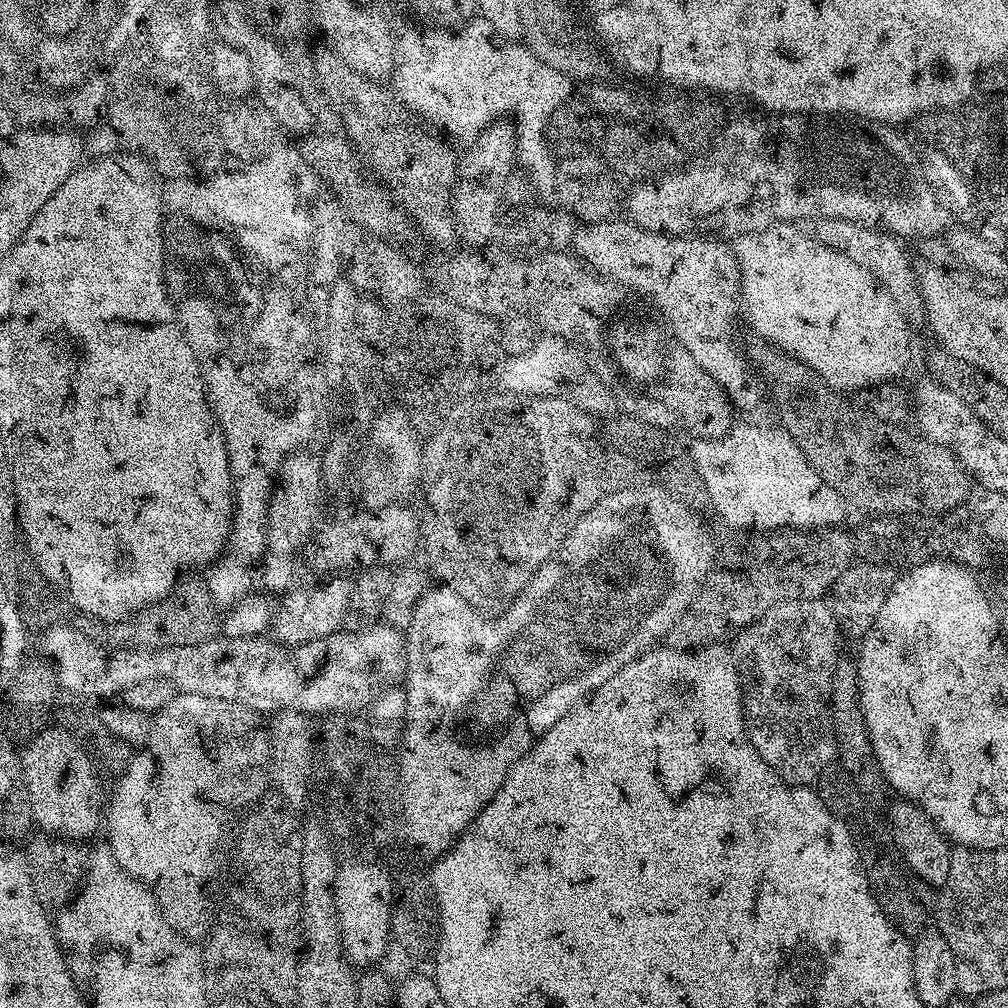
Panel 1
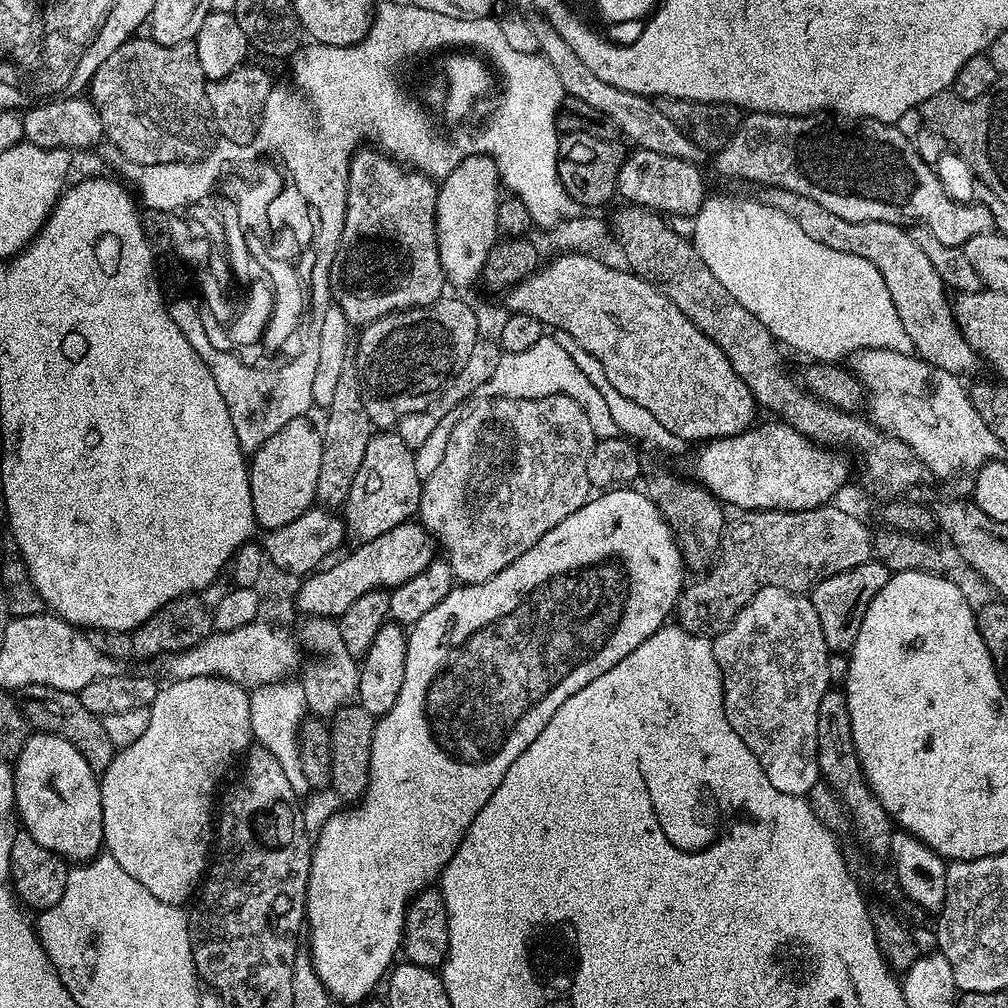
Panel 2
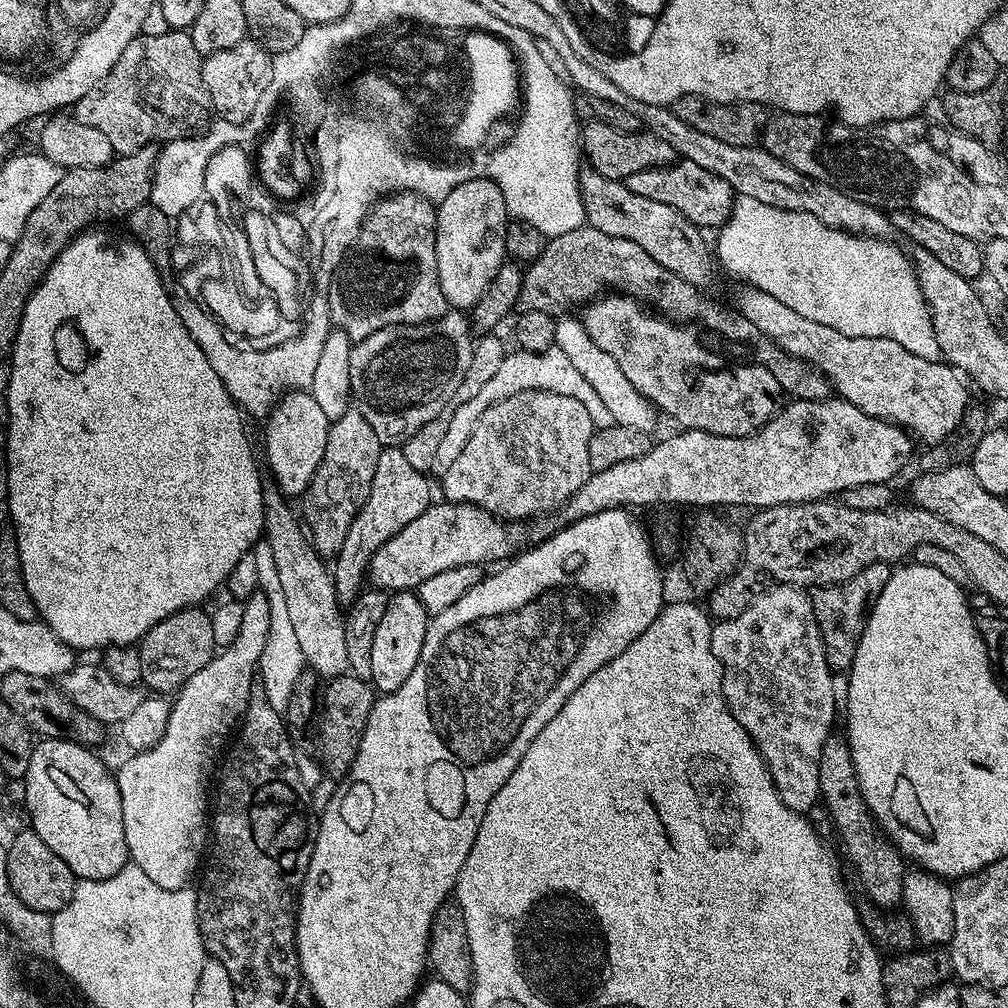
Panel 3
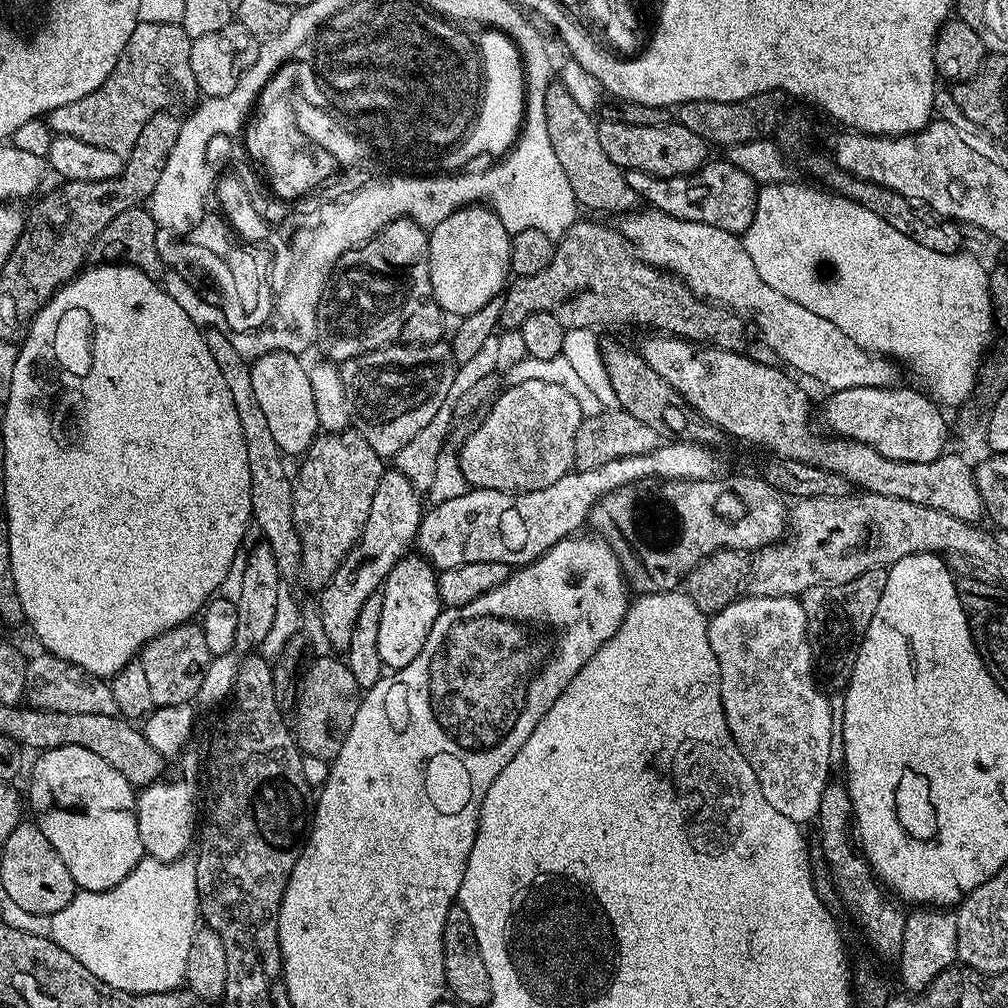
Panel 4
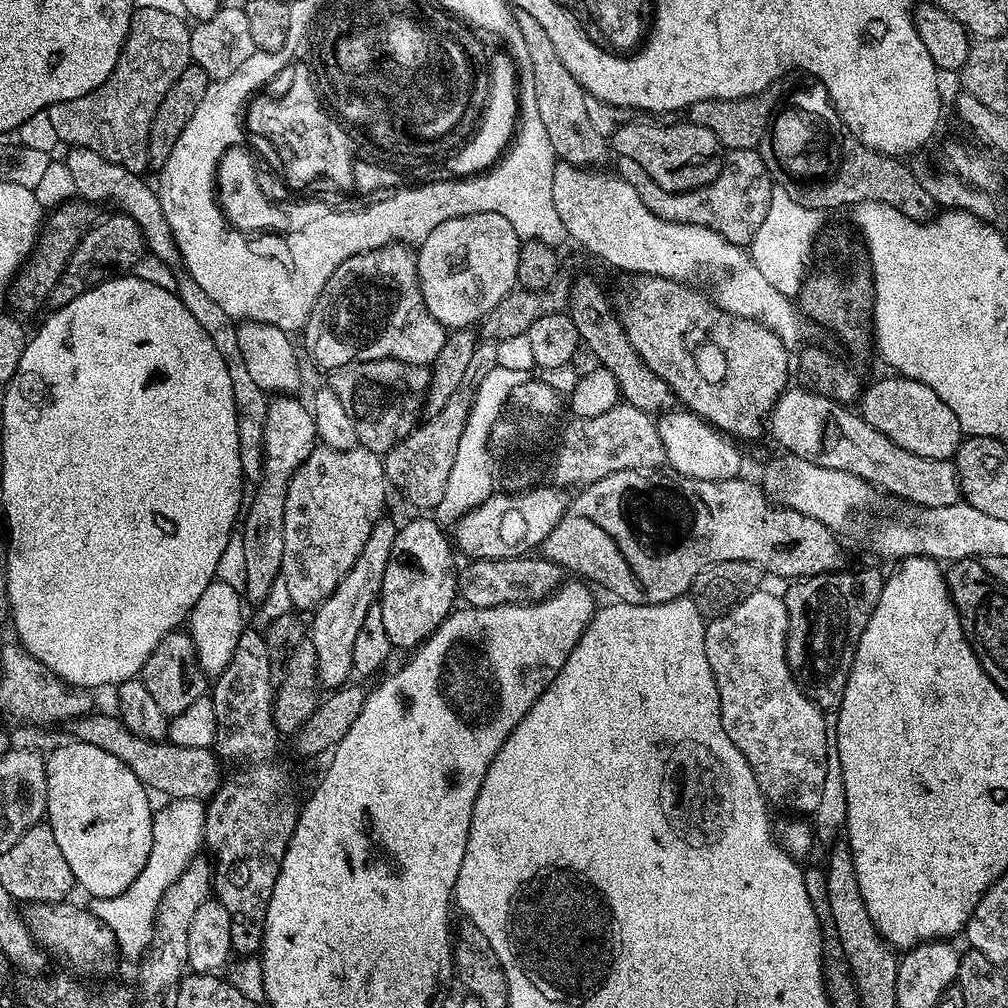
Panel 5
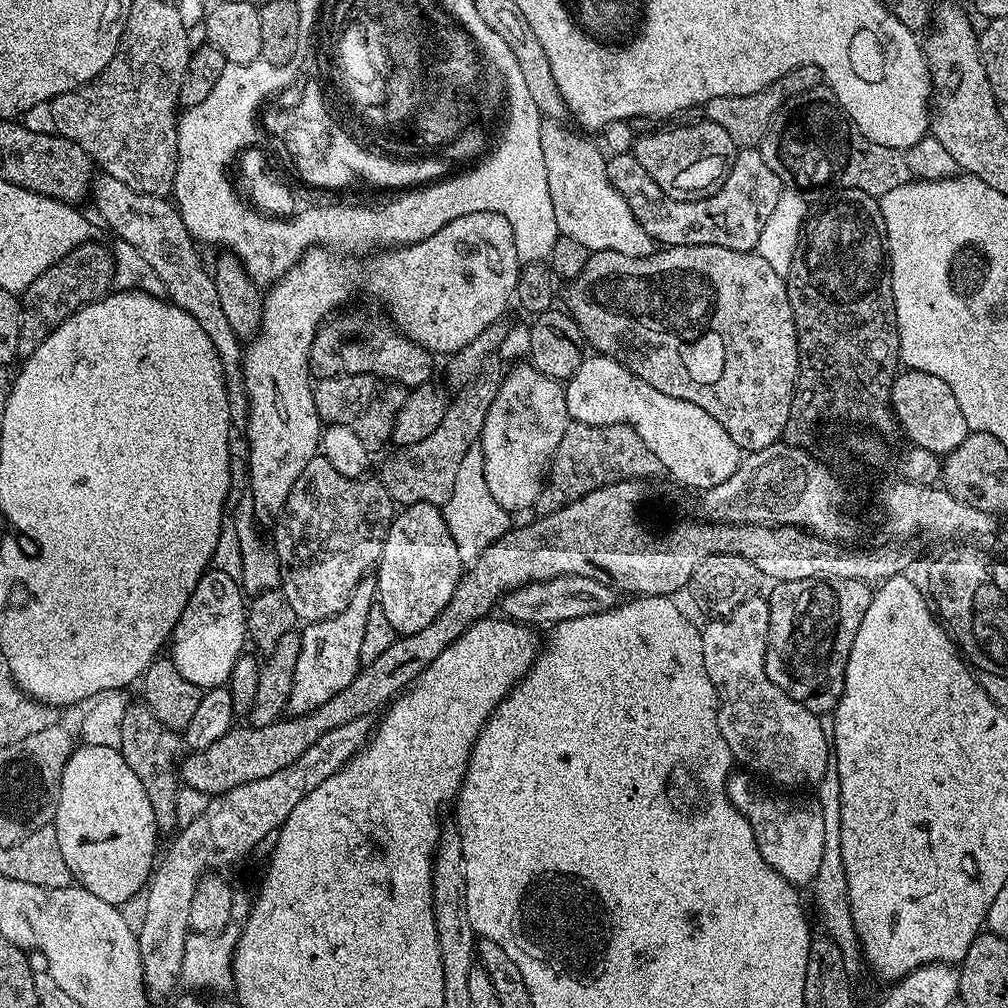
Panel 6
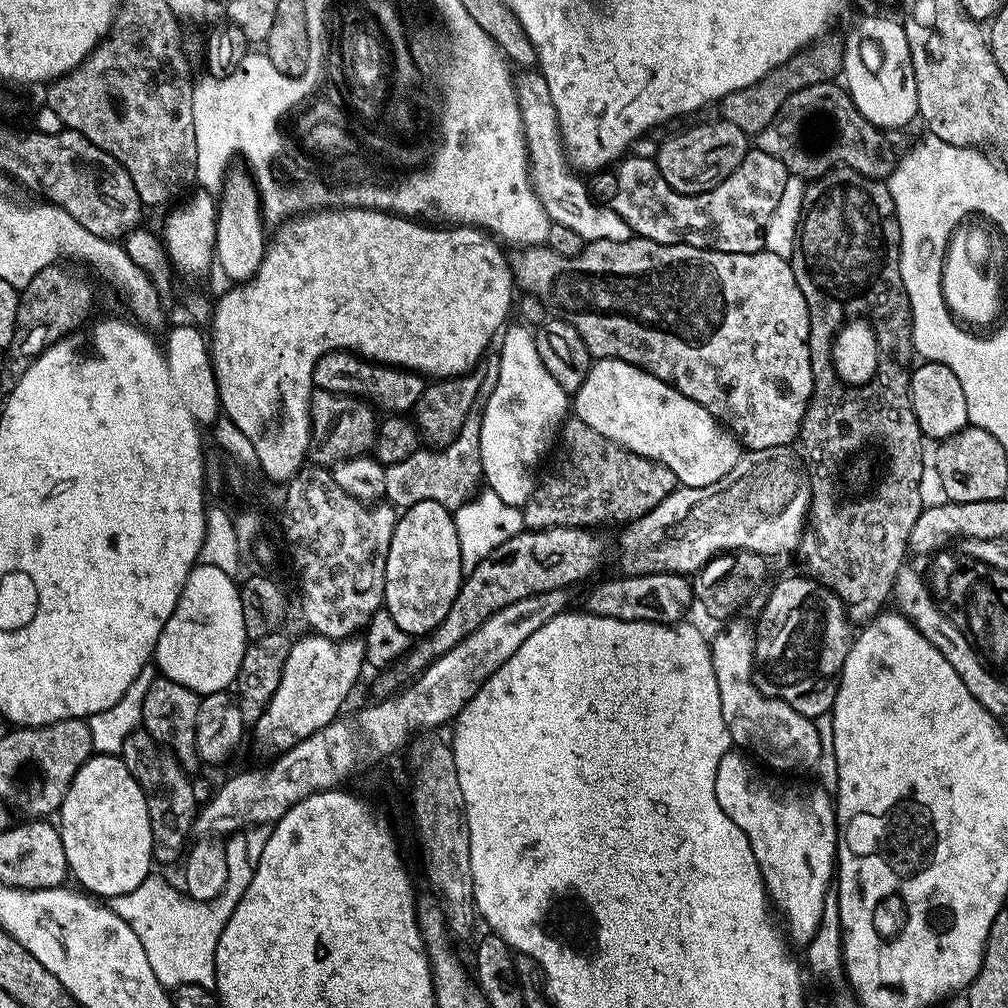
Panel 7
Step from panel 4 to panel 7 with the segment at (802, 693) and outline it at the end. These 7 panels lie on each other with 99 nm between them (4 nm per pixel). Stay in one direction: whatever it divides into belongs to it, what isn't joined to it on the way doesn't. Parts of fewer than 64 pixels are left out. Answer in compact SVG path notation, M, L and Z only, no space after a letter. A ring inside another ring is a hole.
M732 618L723 625L724 628L715 637L711 637L710 643L712 646L712 665L714 666L714 678L718 678L718 698L722 698L722 718L726 722L726 730L730 730L730 738L733 745L737 749L743 750L749 757L755 758L761 765L767 766L769 769L775 770L780 774L792 774L788 772L796 772L799 768L815 769L818 758L820 757L820 739L818 738L818 730L816 729L816 721L813 717L803 716L798 714L795 704L788 704L785 700L778 698L770 698L766 694L762 694L762 690L758 690L758 686L752 681L752 667L756 661L756 632L741 618Z

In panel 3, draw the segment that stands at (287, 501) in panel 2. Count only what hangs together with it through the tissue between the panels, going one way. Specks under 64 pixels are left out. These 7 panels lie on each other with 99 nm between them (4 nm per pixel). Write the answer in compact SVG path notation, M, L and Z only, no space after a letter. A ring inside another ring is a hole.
M306 390L285 393L270 411L266 424L264 446L266 460L277 482L277 489L287 497L299 497L308 488L312 476L325 453L331 420L321 410L313 396Z

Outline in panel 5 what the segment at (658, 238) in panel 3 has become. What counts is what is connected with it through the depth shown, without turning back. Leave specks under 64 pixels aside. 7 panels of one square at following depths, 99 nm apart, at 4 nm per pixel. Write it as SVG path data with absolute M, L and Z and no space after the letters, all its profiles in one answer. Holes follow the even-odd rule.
M516 12L518 30L522 30L522 38L526 38L526 46L530 46L530 62L534 66L534 98L538 101L538 114L546 125L546 134L550 138L550 146L557 157L565 164L596 166L604 155L609 155L610 148L606 136L596 129L592 121L592 112L588 109L589 97L584 87L566 70L562 58L558 58L558 50L550 43L546 30L531 14Z

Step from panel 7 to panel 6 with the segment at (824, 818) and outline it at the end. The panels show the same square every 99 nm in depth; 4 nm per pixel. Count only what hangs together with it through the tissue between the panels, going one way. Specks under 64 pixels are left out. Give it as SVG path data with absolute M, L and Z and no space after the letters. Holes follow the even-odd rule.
M736 770L728 777L728 797L730 802L746 818L746 822L750 822L750 826L754 830L756 845L766 863L774 870L778 870L778 874L782 874L782 878L786 878L792 884L797 886L811 885L818 873L818 866L821 865L822 846L825 841L822 810L815 799L799 800L796 797L799 795L796 794L771 796L770 793L764 792L763 786L765 787L751 771Z

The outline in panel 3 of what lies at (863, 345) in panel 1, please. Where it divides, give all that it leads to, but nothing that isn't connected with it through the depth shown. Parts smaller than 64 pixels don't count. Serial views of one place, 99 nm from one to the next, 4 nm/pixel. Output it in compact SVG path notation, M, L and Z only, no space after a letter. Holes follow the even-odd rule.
M745 196L733 199L730 218L718 229L717 236L720 237L716 244L714 240L714 256L719 265L741 276L745 285L762 290L790 306L794 314L810 318L810 322L822 322L822 326L834 326L834 330L847 336L890 338L918 354L918 358L941 359L913 261L909 253L907 256L898 245L891 244L891 239L856 236L841 228L826 226L814 218L814 214L766 206L766 202L758 202L758 198Z

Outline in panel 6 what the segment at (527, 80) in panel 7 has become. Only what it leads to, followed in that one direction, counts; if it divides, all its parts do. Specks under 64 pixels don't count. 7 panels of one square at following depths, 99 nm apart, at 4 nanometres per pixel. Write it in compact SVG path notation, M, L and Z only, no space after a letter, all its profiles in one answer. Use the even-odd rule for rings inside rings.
M545 119L542 126L542 158L546 158L546 182L550 186L550 202L554 202L554 222L558 222L558 230L562 236L566 238L574 238L574 242L582 242L582 246L588 248L589 253L601 252L602 250L614 250L621 252L627 256L648 256L654 251L654 241L650 238L650 234L646 234L646 230L642 230L642 226L634 218L634 214L630 210L630 206L626 204L626 198L622 198L622 194L618 192L610 182L608 177L608 162L605 153L600 153L600 148L592 140L583 140L576 133L571 132L565 125L558 120Z

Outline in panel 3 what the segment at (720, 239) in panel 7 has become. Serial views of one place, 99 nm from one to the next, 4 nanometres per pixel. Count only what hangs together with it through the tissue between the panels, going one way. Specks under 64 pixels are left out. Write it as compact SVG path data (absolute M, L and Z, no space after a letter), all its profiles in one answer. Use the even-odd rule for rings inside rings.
M683 158L658 168L638 170L638 174L630 174L626 181L628 189L642 198L650 198L650 202L662 202L666 206L674 206L678 214L682 214L690 223L701 230L718 230L730 218L734 193L726 178L718 178L718 174L710 174L710 170L702 170L694 162Z

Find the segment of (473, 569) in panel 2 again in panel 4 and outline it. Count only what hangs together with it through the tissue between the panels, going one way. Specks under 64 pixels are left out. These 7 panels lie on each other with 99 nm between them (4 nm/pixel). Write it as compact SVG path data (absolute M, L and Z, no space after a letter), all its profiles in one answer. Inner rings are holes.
M526 381L508 384L505 389L459 449L462 474L472 488L503 492L543 490L573 471L574 438L585 416L574 394L562 386Z

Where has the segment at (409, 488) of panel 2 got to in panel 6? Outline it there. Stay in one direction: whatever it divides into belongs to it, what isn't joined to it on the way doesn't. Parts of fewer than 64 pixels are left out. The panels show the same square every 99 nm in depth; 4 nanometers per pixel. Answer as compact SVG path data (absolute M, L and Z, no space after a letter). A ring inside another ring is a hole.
M375 575L365 576L354 590L346 610L337 616L319 620L313 624L305 623L300 632L298 666L294 666L294 686L290 686L287 711L293 716L310 714L318 710L324 702L330 702L338 690L346 690L350 682L361 670L362 637L373 604L377 603Z

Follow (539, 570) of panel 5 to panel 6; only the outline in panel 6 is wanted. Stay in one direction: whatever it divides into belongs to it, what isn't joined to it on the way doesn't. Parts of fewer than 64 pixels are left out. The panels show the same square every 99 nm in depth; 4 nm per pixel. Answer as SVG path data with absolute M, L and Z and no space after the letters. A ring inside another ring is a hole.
M566 574L558 578L527 584L513 592L505 592L498 608L499 611L505 612L501 613L509 621L517 624L555 626L570 618L586 618L586 614L602 614L616 607L617 603L618 592L611 584L603 584L594 578L586 578L578 574Z

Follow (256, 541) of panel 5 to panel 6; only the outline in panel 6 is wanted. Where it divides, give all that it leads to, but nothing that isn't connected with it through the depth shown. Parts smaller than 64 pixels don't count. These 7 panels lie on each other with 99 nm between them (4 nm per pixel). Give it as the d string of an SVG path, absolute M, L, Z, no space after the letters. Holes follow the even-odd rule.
M313 247L304 253L290 271L285 272L271 285L272 289L263 297L259 332L247 341L242 352L244 385L248 395L246 473L248 472L248 482L252 486L250 493L253 498L253 516L259 527L264 530L271 529L275 525L280 512L286 506L286 498L290 498L290 490L294 482L298 482L298 474L306 470L306 462L316 457L322 444L321 433L312 432L314 380L310 375L308 359L321 324L339 309L336 308L339 304L346 303L352 296L351 282L340 277L340 264L332 260L331 255L333 256L333 253L323 247Z

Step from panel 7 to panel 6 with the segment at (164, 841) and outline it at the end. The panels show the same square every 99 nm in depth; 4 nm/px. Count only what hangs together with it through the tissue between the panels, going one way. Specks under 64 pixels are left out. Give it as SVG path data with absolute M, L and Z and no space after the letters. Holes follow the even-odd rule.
M143 702L129 703L125 718L122 719L121 730L119 750L122 758L126 758L126 766L130 766L130 770L138 774L142 786L146 786L146 798L150 798L150 806L154 806L157 829L161 833L171 833L178 824L176 791L182 786L178 775L178 757L181 755L180 748L182 749L181 733L175 728L162 726L162 722L154 718L154 710L150 710L150 706Z

